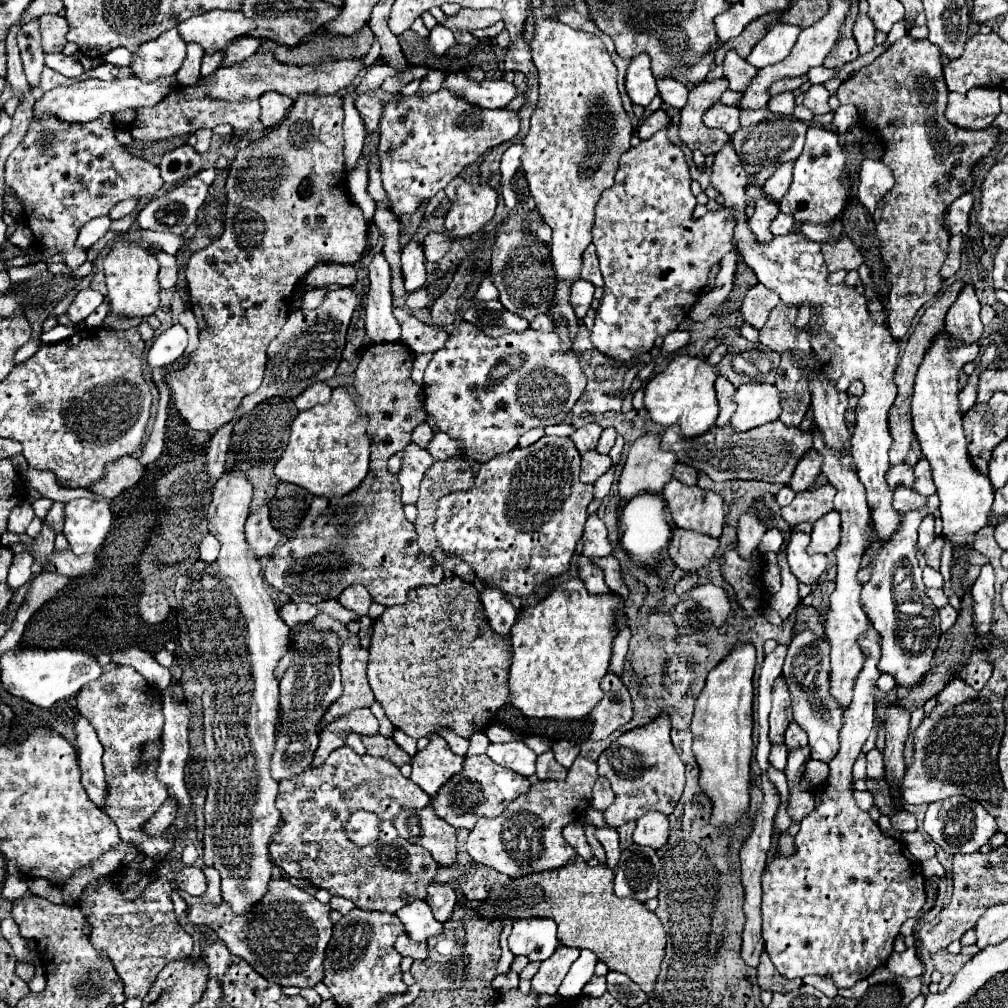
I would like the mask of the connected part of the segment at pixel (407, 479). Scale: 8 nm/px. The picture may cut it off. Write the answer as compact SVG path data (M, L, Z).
M410 442L402 450L402 468L398 472L398 482L402 486L402 504L410 504L418 500L418 488L424 478L426 468L434 462L434 458L422 450L418 444Z

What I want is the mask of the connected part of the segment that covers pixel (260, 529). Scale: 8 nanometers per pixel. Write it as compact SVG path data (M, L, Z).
M268 506L250 512L250 518L246 520L246 542L260 562L270 556L280 542L280 532L270 522Z

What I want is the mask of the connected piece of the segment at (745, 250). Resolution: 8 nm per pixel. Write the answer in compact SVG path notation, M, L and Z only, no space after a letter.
M728 140L720 152L714 156L712 164L712 186L724 196L724 208L736 208L736 232L734 240L738 244L738 252L744 262L754 270L758 282L778 292L784 304L802 308L804 302L810 306L810 322L806 324L806 332L810 336L812 352L818 360L820 372L828 376L828 380L838 388L846 390L850 380L860 380L864 384L866 396L860 396L856 408L856 428L850 438L850 454L854 466L858 470L860 482L868 492L868 506L872 510L872 520L878 536L888 540L900 522L900 512L892 508L892 490L886 486L884 474L888 472L888 450L892 444L888 432L888 410L896 398L894 386L894 370L900 352L900 342L890 334L886 324L876 324L868 310L868 300L854 286L846 286L844 282L834 286L828 282L828 266L824 264L824 256L820 252L820 244L808 240L800 232L792 232L786 236L776 236L770 244L758 244L754 234L746 224L746 178L740 158L736 156L732 142Z

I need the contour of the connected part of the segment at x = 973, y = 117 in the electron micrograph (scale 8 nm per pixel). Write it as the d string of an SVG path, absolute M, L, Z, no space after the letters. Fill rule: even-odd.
M972 88L966 94L950 92L946 118L950 124L964 130L982 130L992 124L1000 112L1000 90L996 88Z

